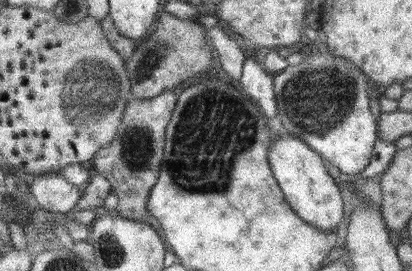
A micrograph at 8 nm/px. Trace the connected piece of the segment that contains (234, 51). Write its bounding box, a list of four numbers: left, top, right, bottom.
[208,25,245,80]

